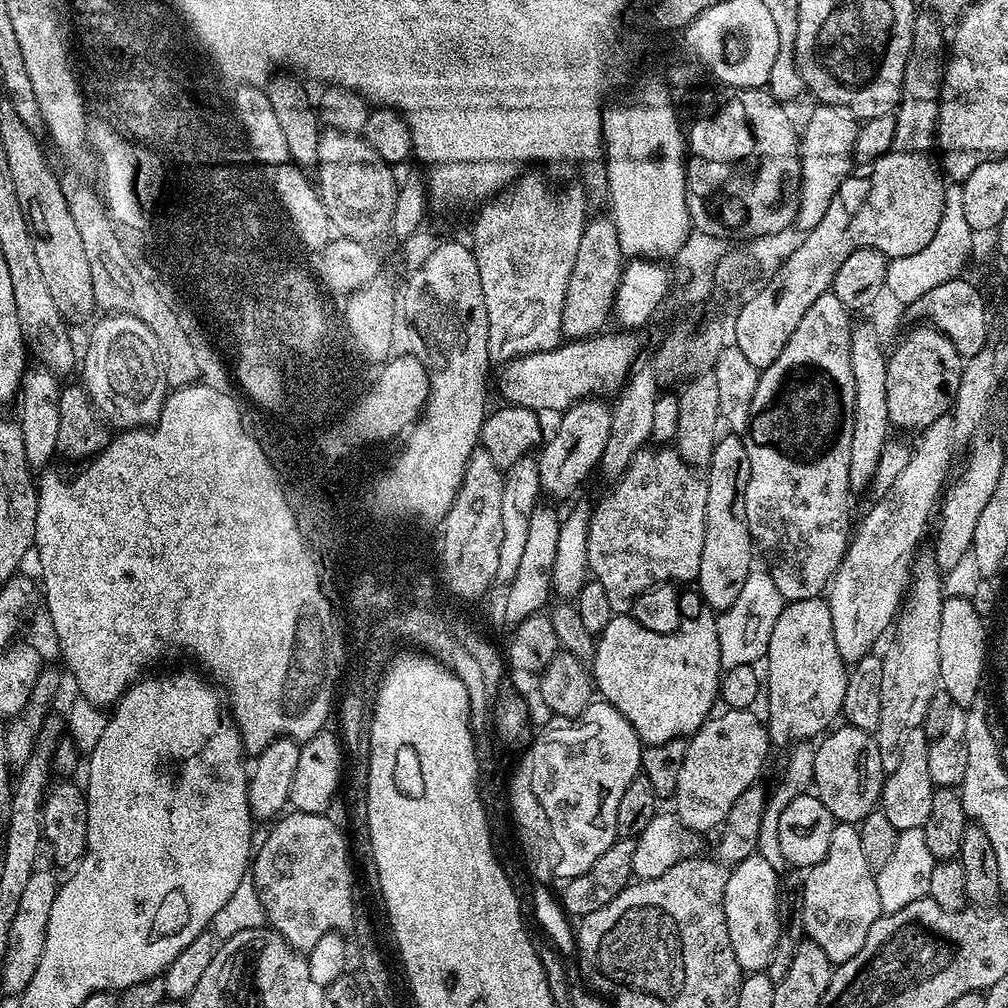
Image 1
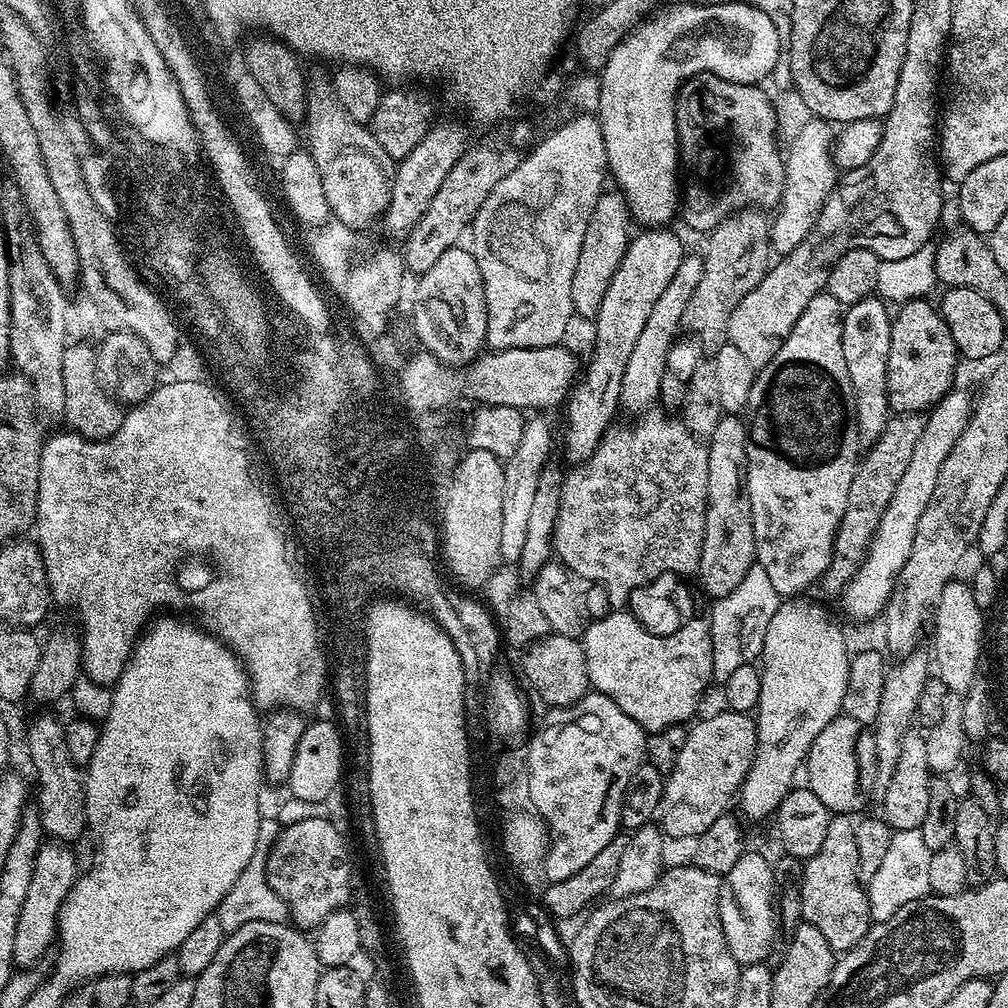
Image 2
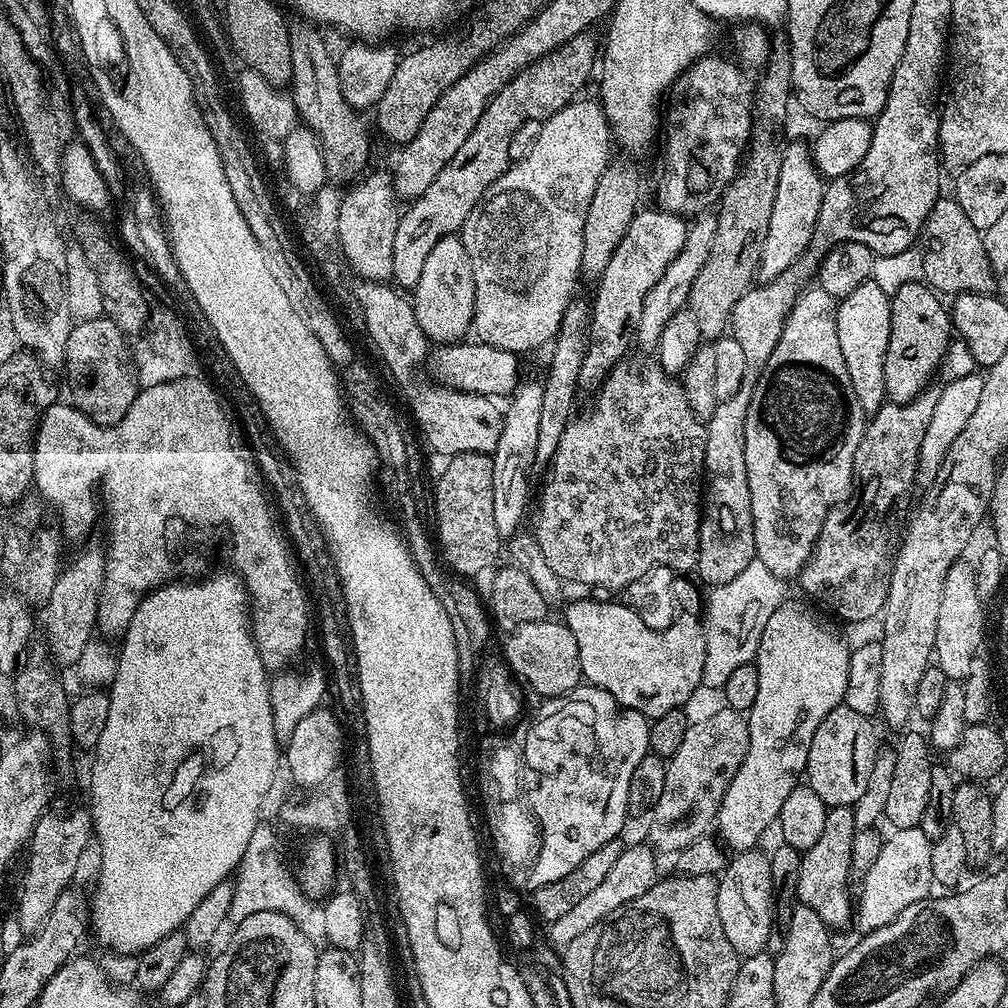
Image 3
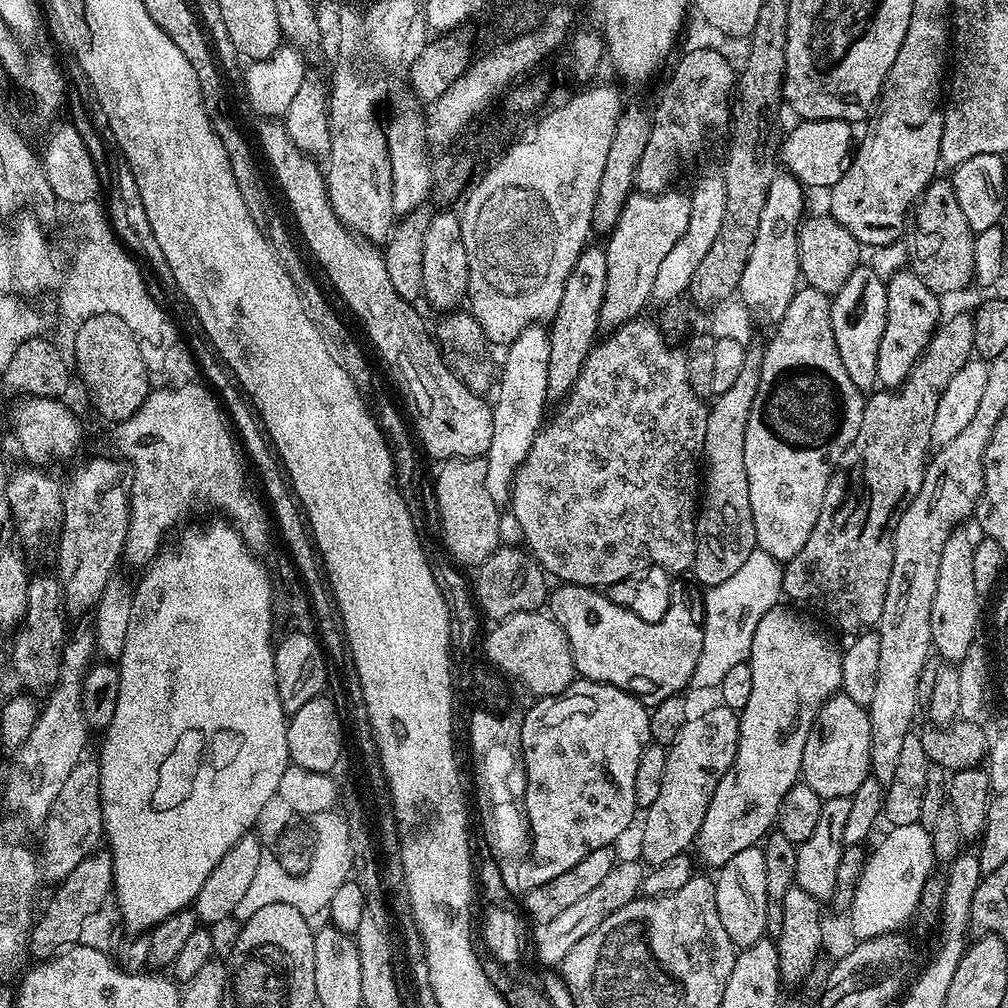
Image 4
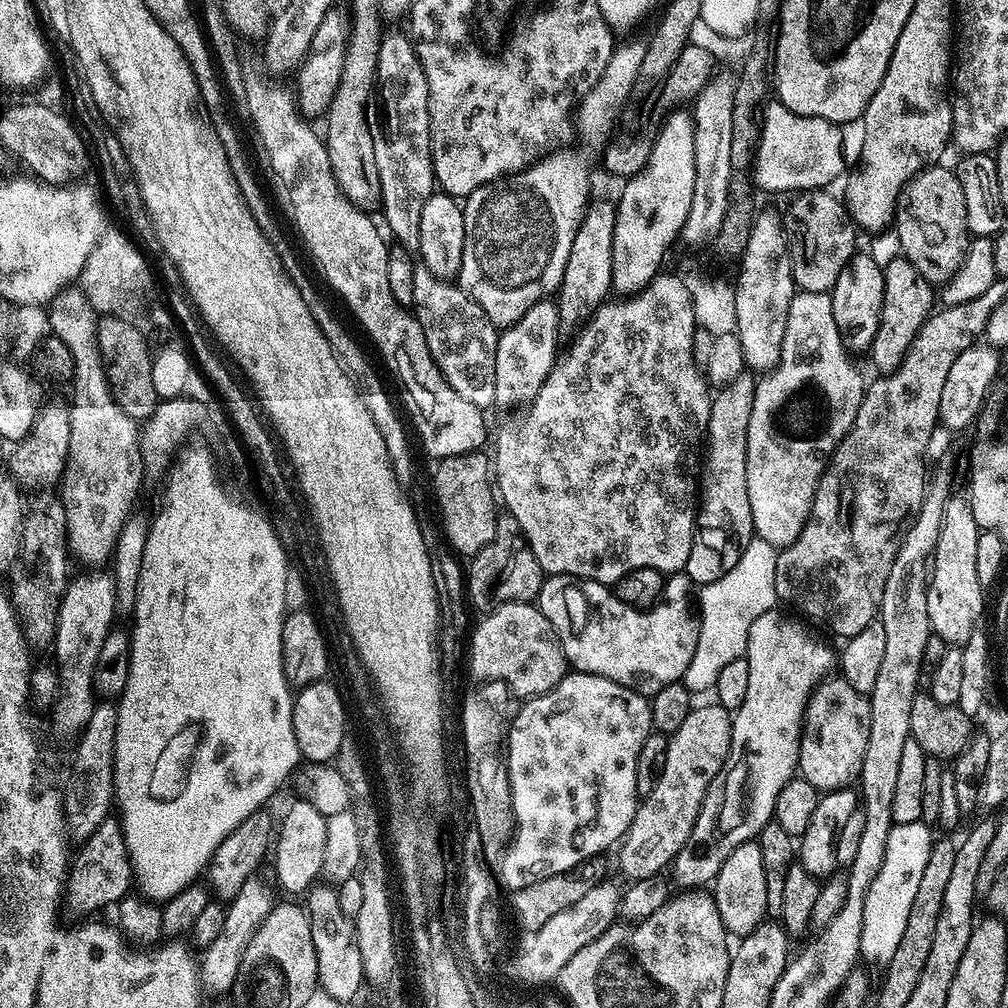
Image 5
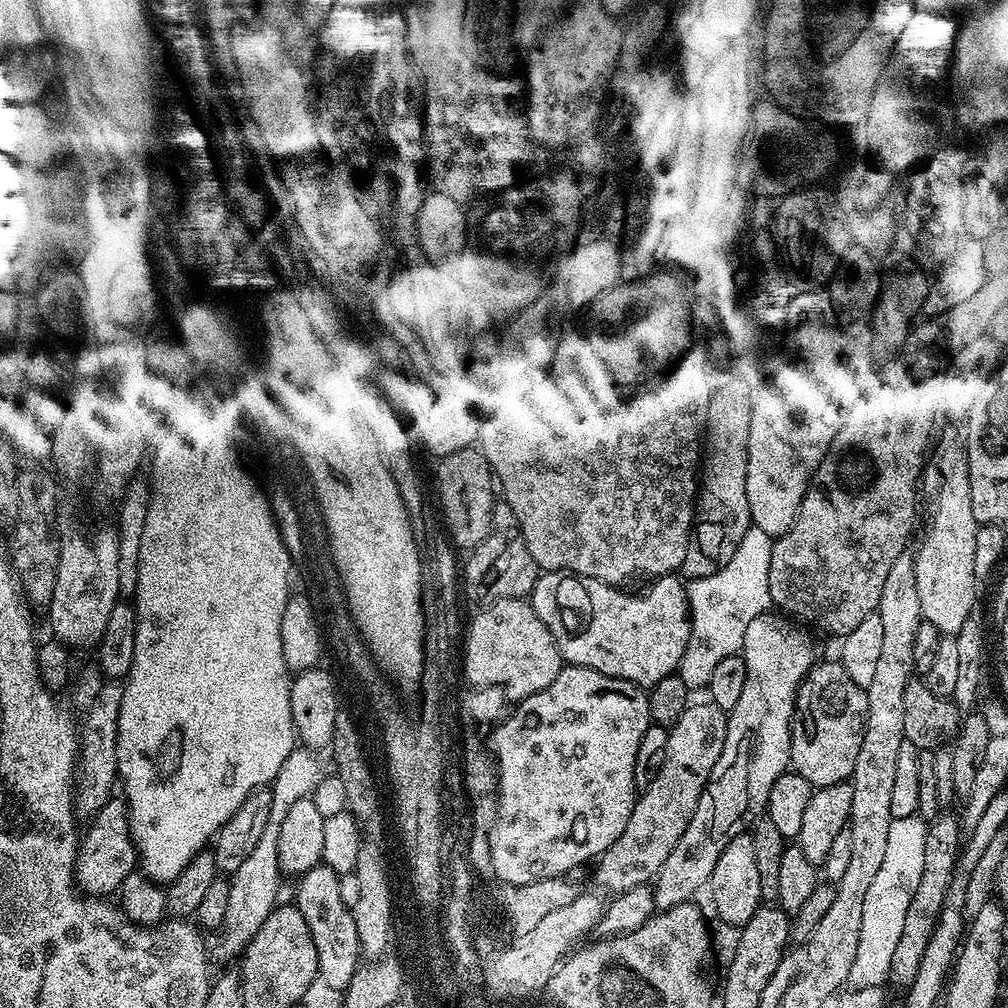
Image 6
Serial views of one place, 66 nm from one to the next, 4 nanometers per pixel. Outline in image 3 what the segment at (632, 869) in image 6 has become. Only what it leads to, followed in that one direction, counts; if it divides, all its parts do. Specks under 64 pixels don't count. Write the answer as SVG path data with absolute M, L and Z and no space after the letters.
M727 706L721 709L721 712L710 713L705 720L700 720L697 724L696 721L689 723L686 738L682 738L682 746L678 746L676 753L667 761L666 787L662 790L662 798L658 798L658 802L652 807L650 813L652 821L648 824L648 837L646 837L647 843L657 853L677 854L713 827L718 806L726 794L728 783L734 778L734 774L738 774L742 758L746 758L750 746L747 719Z

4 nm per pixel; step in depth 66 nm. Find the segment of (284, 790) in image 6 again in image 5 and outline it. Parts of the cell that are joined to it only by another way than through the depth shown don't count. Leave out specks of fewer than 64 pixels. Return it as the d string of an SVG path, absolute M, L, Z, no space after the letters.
M253 878L242 886L233 900L227 901L222 930L214 942L210 942L208 947L203 949L198 960L198 975L200 986L205 993L212 996L227 997L232 991L234 982L238 978L238 966L242 962L242 954L250 942L250 938L258 930L258 926L270 914L274 903L274 897L264 886L260 878Z

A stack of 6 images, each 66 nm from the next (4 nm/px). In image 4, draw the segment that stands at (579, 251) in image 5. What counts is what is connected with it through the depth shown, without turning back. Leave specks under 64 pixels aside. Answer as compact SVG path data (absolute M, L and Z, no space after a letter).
M585 247L578 262L574 262L574 270L570 270L570 278L566 278L566 290L562 290L562 302L558 302L558 310L547 325L550 338L548 398L552 402L563 400L572 391L585 358L597 343L596 331L602 328L600 315L606 294L606 254L603 247L592 247Z

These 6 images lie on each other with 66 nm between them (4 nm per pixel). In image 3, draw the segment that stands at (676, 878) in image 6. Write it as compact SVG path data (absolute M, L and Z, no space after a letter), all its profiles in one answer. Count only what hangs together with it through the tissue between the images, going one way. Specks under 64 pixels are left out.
M786 598L778 606L778 610L774 610L774 614L770 614L770 622L766 622L766 630L762 630L762 642L756 651L754 663L758 670L758 695L754 698L754 706L746 713L748 733L750 734L750 746L748 747L746 758L742 758L742 766L738 766L738 774L734 774L734 778L728 783L728 789L722 798L722 802L718 806L718 814L714 821L715 831L720 831L721 837L719 836L719 839L723 841L729 849L732 847L731 851L733 853L747 852L755 849L757 845L759 845L756 843L763 838L764 831L766 831L771 824L773 827L773 825L779 821L782 802L786 802L786 798L790 798L790 790L798 787L802 777L805 775L808 766L808 755L810 754L810 738L814 738L814 730L818 730L818 726L822 726L822 718L826 718L826 714L830 714L830 710L834 710L839 704L844 703L846 678L850 675L850 644L847 644L847 642L840 637L839 630L831 624L833 621L829 619L819 607L813 606L803 599L800 600Z

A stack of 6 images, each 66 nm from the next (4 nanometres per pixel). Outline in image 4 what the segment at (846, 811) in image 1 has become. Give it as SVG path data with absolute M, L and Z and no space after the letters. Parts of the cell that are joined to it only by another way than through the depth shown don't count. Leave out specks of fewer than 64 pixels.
M842 694L832 696L820 707L820 713L810 730L810 738L806 738L806 750L802 750L800 774L803 783L808 784L810 790L814 790L814 794L818 794L823 801L843 796L850 798L858 786L870 778L871 737L867 707Z

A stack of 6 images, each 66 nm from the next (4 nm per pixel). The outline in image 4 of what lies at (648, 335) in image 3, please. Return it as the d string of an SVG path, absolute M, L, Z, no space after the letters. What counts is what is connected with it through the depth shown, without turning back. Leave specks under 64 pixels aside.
M719 171L704 176L696 184L696 189L690 192L690 222L686 222L686 234L674 242L674 246L666 253L658 275L654 278L652 300L655 303L671 305L671 300L679 298L692 287L694 270L706 258L706 250L714 246L714 238L718 238L718 230L722 230L722 218L726 218L726 186L723 175Z

